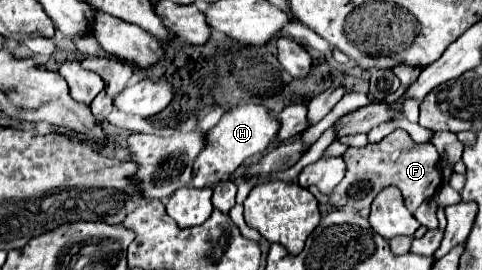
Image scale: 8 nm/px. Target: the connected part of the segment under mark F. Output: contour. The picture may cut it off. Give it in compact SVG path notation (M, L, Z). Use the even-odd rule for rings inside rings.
M395 129L391 135L383 137L379 143L369 143L361 149L349 147L343 159L347 163L347 173L343 181L337 185L337 189L327 197L327 201L333 205L349 205L357 211L367 209L373 197L381 189L393 185L403 193L405 207L411 213L415 213L415 209L423 201L433 199L433 195L443 183L441 171L439 171L439 155L433 143L415 143L405 129Z

